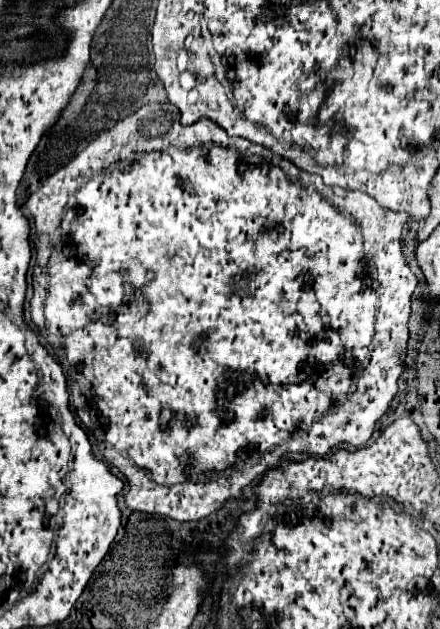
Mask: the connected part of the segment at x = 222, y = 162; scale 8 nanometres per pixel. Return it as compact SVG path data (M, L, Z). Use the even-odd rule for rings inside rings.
M170 102L146 104L132 116L120 120L114 128L102 132L70 164L62 166L44 180L42 186L30 194L26 208L32 214L36 228L36 264L32 274L34 298L30 302L32 322L38 326L40 336L52 350L52 356L64 368L70 404L76 404L80 422L96 438L104 460L126 477L128 488L124 490L124 500L132 510L162 514L180 522L206 518L218 510L224 500L240 498L242 488L252 484L254 478L262 476L268 468L274 468L280 456L290 452L312 452L312 456L324 456L340 442L348 442L352 446L366 444L374 432L376 420L388 410L390 400L398 390L398 378L404 370L406 344L410 338L410 304L418 286L418 280L402 254L402 228L408 222L406 212L388 212L364 192L348 192L338 186L326 186L318 174L300 170L290 160L280 158L268 148L252 144L244 138L230 138L224 128L212 120L198 120L190 126L182 126L180 112ZM346 398L347 414L324 414L326 410L342 404Z

